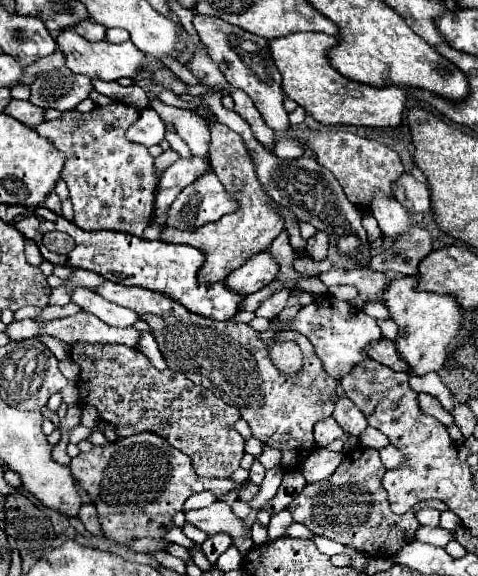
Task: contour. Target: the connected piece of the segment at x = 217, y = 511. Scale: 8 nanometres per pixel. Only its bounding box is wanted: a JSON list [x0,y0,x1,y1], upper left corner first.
[186,500,254,558]

